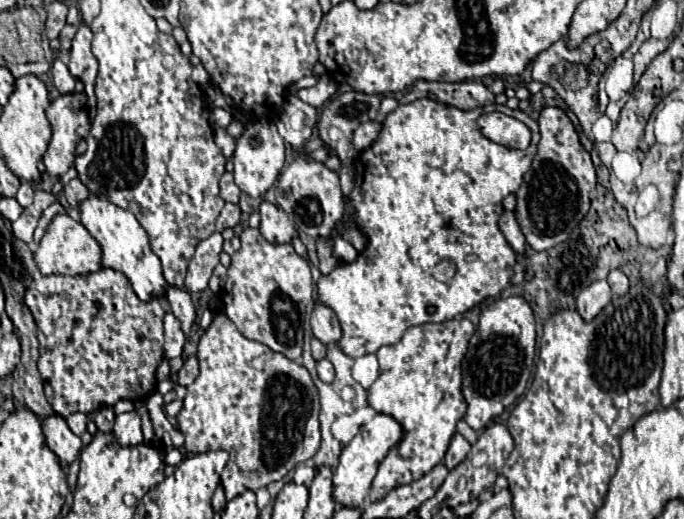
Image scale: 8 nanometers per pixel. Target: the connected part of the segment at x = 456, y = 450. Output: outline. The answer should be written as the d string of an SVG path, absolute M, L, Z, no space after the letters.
M455 433L453 439L451 439L451 443L449 443L449 449L447 449L447 453L445 453L443 463L445 463L449 469L453 469L455 465L459 465L459 461L463 461L463 457L467 457L469 449L471 449L469 441L467 441L461 433Z

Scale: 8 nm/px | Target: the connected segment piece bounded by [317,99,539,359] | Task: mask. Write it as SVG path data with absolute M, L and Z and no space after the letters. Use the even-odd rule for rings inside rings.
M419 99L399 105L385 117L377 141L355 159L355 187L351 201L345 203L345 217L353 217L357 227L367 233L367 247L353 263L337 265L317 283L319 301L339 317L343 329L339 345L343 353L355 359L375 353L383 345L395 345L411 325L449 321L483 299L497 297L509 285L517 255L501 235L497 221L503 213L503 198L521 187L523 175L535 157L537 143L537 121L507 105L493 103L473 111L461 111L439 101ZM485 111L501 111L523 121L533 133L531 145L515 151L487 139L475 123ZM427 305L435 305L437 311L429 315L425 311Z

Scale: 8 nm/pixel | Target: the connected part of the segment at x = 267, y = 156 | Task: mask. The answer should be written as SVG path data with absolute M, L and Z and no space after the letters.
M253 119L245 127L241 139L237 141L233 163L235 163L233 175L235 175L235 183L239 185L239 189L247 193L249 197L261 199L273 187L273 183L279 177L279 171L285 165L285 143L281 135L277 133L275 123L269 119Z

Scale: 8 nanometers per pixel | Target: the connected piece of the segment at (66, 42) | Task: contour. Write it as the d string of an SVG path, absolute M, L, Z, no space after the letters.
M65 25L65 27L63 27L63 31L61 31L61 35L59 35L59 41L61 41L61 47L63 47L65 51L71 49L71 41L73 41L77 29L79 29L79 25Z

